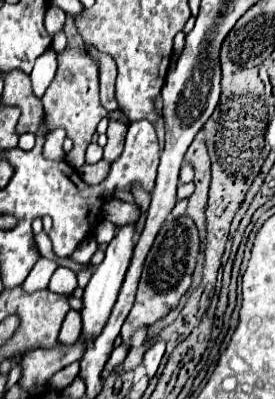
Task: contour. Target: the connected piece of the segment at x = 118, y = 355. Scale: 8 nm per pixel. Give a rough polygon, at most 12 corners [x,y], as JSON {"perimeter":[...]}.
{"perimeter":[[118,345],[104,369],[104,377],[124,361],[128,349]]}

